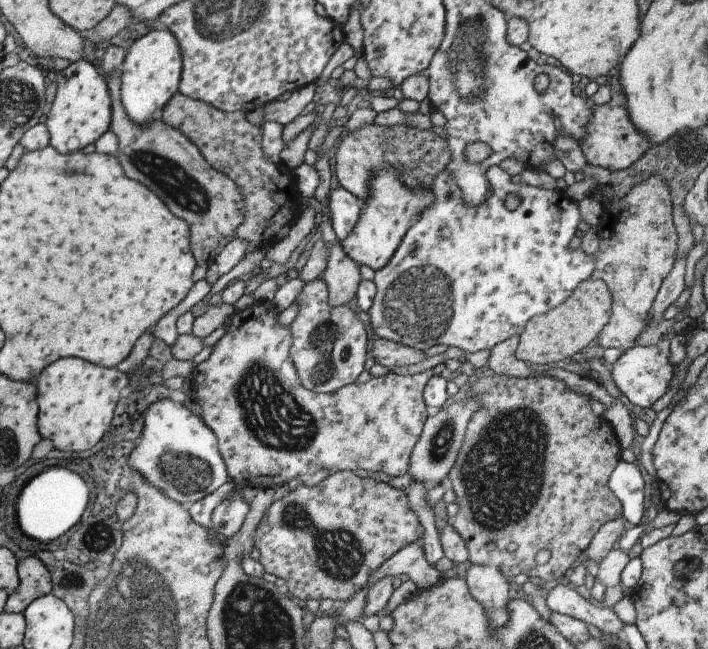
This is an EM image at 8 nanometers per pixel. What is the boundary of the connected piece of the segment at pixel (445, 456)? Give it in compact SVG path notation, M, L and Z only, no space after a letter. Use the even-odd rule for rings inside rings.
M467 396L463 401L453 403L448 408L439 411L435 416L427 418L420 438L411 454L408 473L412 476L412 480L432 481L434 485L447 480L447 474L459 456L470 417L478 409L477 399L474 396Z

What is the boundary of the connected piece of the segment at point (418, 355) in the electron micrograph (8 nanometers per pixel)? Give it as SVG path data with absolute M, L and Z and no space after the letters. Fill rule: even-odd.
M378 337L375 340L372 350L369 351L369 358L376 364L386 366L386 368L398 368L398 366L408 366L416 364L424 359L424 352L416 350L414 347L407 347L400 343Z

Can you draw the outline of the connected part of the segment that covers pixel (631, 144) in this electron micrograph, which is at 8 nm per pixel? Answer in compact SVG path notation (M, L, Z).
M622 88L612 89L607 103L595 104L591 112L591 123L587 124L586 138L580 143L588 164L610 170L622 170L634 164L653 144L648 135L637 131L629 117L627 98Z

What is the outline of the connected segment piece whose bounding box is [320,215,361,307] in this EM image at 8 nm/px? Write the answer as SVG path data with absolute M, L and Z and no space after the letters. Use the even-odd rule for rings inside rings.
M328 215L322 217L320 231L322 238L333 245L322 277L327 284L330 306L348 305L354 300L361 281L360 265L344 252Z

